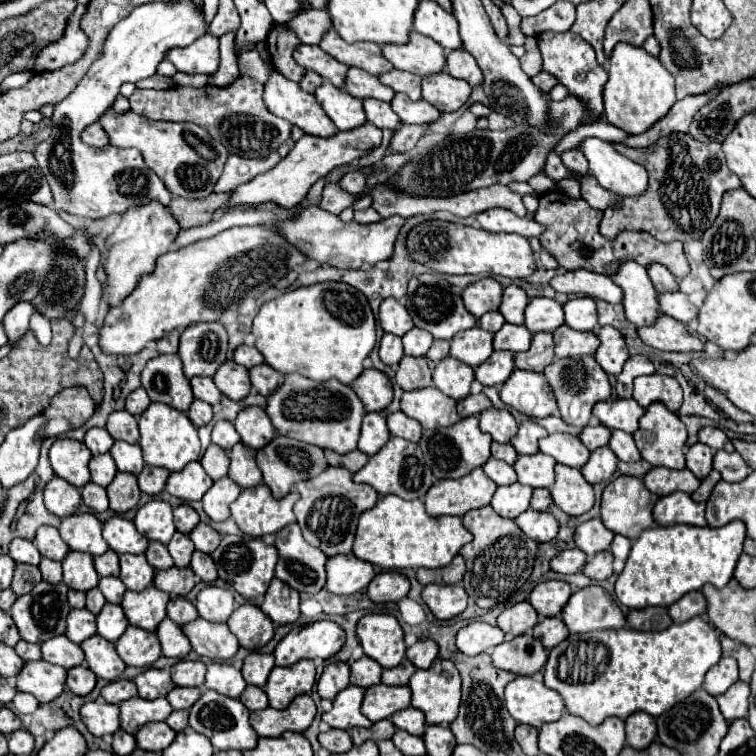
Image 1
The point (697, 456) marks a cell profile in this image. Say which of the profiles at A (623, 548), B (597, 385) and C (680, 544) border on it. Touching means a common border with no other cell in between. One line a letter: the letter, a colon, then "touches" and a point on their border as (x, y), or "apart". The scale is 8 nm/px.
A: apart
B: apart
C: apart

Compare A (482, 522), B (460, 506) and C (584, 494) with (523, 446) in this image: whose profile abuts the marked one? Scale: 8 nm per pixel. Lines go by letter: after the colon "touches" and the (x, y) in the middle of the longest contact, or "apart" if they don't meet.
A: apart
B: apart
C: apart

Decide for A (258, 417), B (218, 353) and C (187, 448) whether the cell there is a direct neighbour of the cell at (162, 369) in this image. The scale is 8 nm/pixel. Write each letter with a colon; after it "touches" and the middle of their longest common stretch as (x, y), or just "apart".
A: apart
B: touches (182, 367)
C: touches (169, 405)

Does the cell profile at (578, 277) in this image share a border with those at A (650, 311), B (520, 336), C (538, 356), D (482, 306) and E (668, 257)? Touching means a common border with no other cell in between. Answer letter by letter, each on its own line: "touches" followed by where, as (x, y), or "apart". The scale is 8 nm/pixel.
A: touches (618, 286)
B: apart
C: apart
D: apart
E: touches (588, 270)

